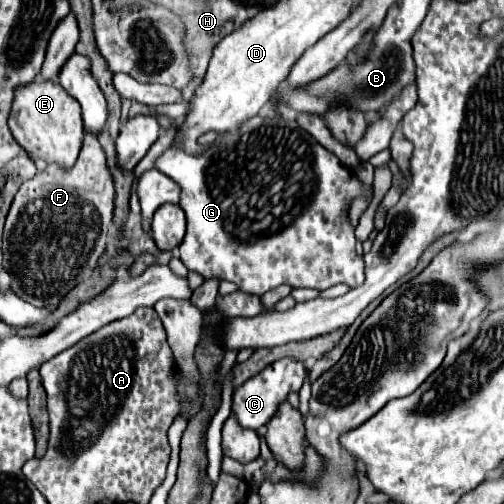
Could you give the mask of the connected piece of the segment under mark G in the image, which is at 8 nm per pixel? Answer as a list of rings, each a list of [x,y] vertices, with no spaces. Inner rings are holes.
[[[261,116],[249,118],[247,122],[243,122],[243,126],[239,126],[239,130],[235,130],[235,134],[227,134],[227,138],[223,138],[223,142],[219,144],[215,142],[215,134],[203,134],[199,142],[207,142],[207,150],[199,156],[189,156],[189,154],[183,154],[183,150],[175,150],[173,146],[169,146],[155,160],[155,168],[167,174],[171,180],[175,180],[177,186],[181,188],[179,206],[187,214],[187,234],[179,246],[179,256],[189,270],[199,272],[203,278],[229,280],[237,284],[241,292],[255,294],[255,296],[263,296],[267,290],[273,290],[281,284],[289,284],[291,288],[315,288],[315,290],[327,290],[335,284],[347,284],[349,288],[357,288],[363,284],[365,280],[363,278],[363,256],[357,256],[355,252],[355,236],[353,236],[353,226],[349,222],[349,208],[351,208],[351,202],[359,196],[369,196],[369,202],[371,202],[373,194],[369,194],[363,188],[357,174],[349,170],[347,166],[343,166],[333,152],[325,150],[307,130],[299,128],[295,120],[289,122],[283,118],[261,118]]]

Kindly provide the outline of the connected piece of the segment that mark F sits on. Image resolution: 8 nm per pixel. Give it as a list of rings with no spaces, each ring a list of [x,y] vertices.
[[[91,132],[85,134],[81,154],[75,166],[71,166],[71,170],[49,164],[35,178],[23,182],[11,204],[3,232],[3,268],[11,276],[11,290],[19,294],[19,298],[23,298],[25,302],[47,308],[57,304],[71,288],[75,288],[83,278],[87,278],[91,266],[95,266],[99,256],[105,252],[107,228],[113,218],[113,200],[113,176],[107,168],[105,152],[95,134]]]

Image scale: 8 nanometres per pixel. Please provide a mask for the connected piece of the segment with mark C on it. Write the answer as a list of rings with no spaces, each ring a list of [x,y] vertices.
[[[283,358],[275,364],[269,364],[263,372],[259,372],[257,376],[251,376],[243,386],[237,386],[235,392],[233,392],[233,406],[231,406],[231,412],[233,416],[237,418],[237,422],[243,426],[243,428],[261,428],[265,426],[277,412],[277,406],[281,402],[285,402],[287,394],[289,392],[299,392],[301,384],[303,384],[303,378],[305,378],[305,366],[297,360],[291,360],[291,358]]]

